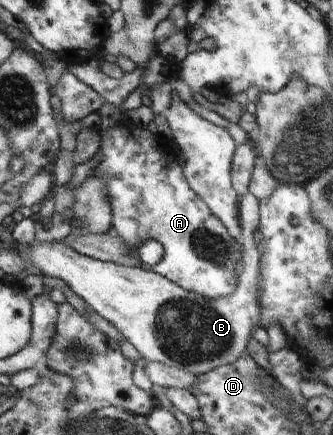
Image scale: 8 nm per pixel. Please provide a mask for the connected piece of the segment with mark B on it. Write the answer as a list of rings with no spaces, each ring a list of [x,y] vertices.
[[[249,191],[245,192],[238,200],[238,218],[240,219],[241,226],[241,247],[244,248],[244,261],[242,262],[241,268],[241,285],[237,288],[230,296],[225,296],[224,298],[217,298],[216,300],[211,298],[206,298],[205,296],[199,295],[197,292],[192,292],[182,288],[180,284],[173,283],[172,280],[167,279],[165,276],[154,272],[148,267],[138,268],[133,265],[121,265],[113,262],[104,262],[101,260],[93,259],[92,257],[83,255],[81,252],[78,252],[75,248],[67,245],[63,242],[48,242],[48,241],[37,241],[37,243],[28,251],[28,259],[32,264],[34,264],[44,276],[49,275],[49,277],[57,277],[57,279],[61,279],[63,283],[66,283],[81,299],[84,299],[91,307],[95,313],[101,315],[109,321],[109,323],[113,323],[113,325],[125,336],[125,339],[137,349],[140,353],[141,358],[145,358],[147,362],[155,362],[162,363],[168,365],[169,367],[176,367],[177,369],[184,369],[188,372],[193,372],[195,375],[200,376],[201,374],[210,372],[212,369],[224,366],[231,365],[235,362],[239,361],[240,356],[246,353],[246,347],[249,343],[249,340],[252,338],[253,331],[257,329],[257,327],[261,327],[262,323],[262,305],[258,302],[260,299],[260,251],[258,250],[258,246],[255,244],[255,232],[258,230],[258,225],[260,222],[260,207],[259,207],[258,199]]]

